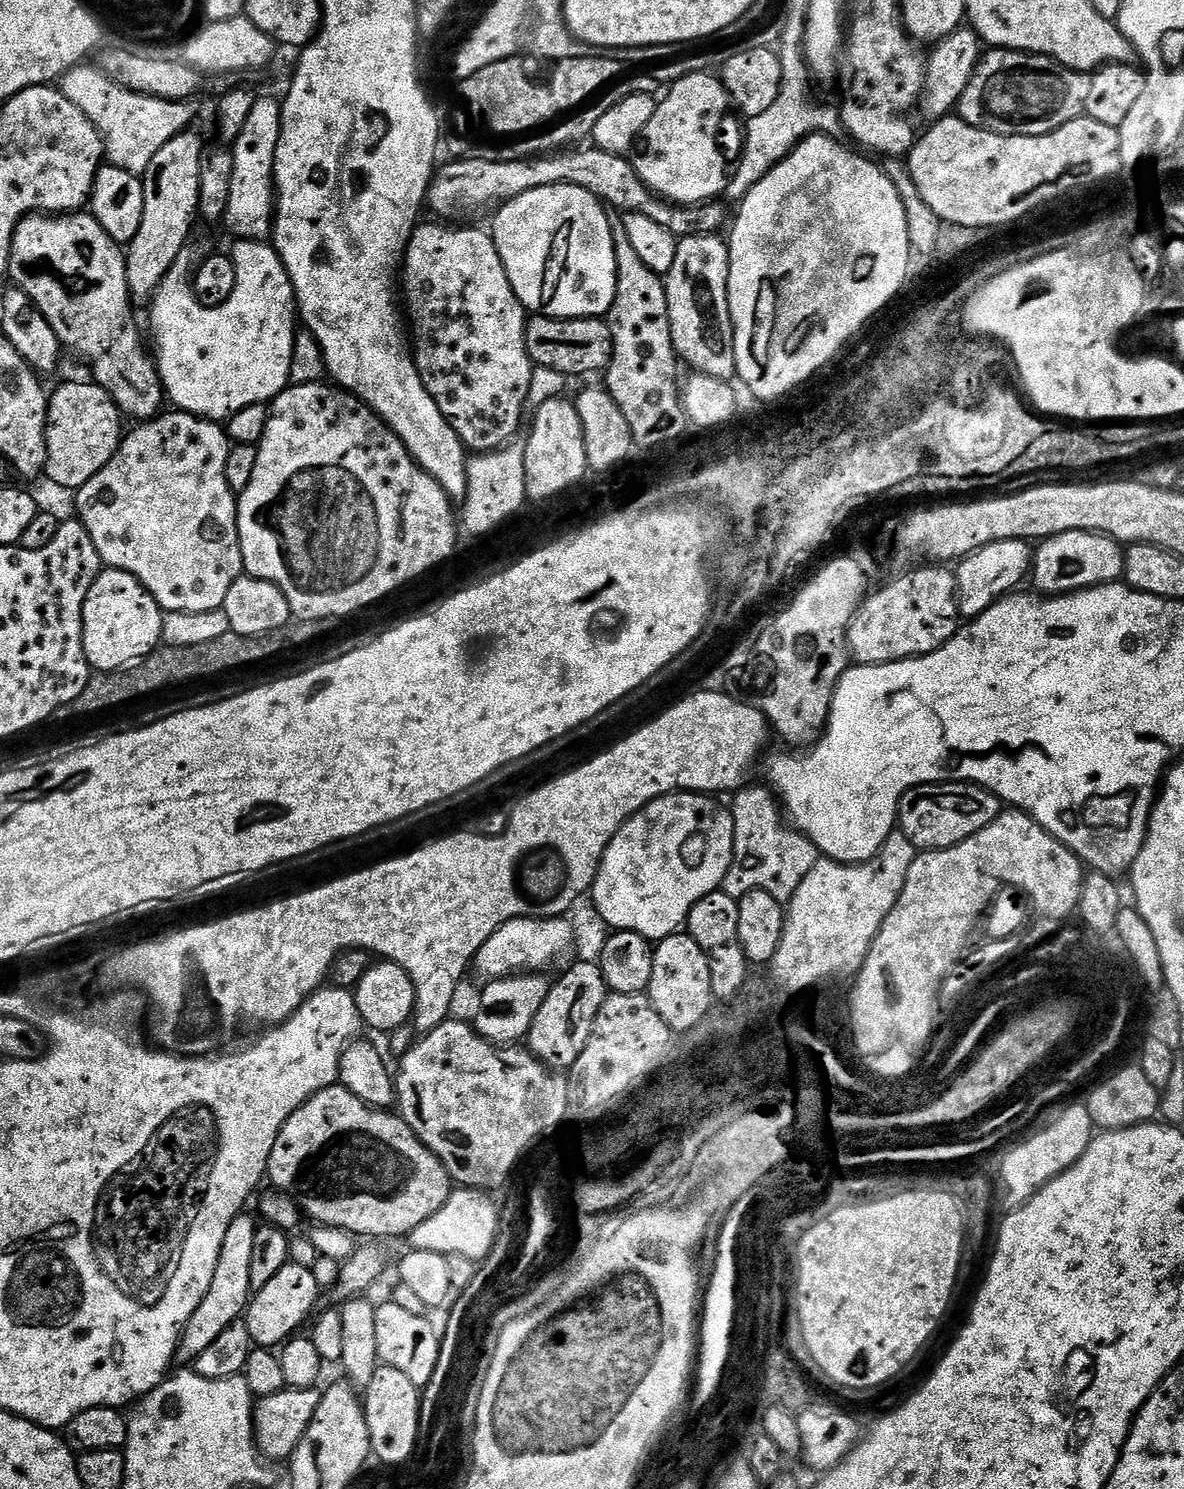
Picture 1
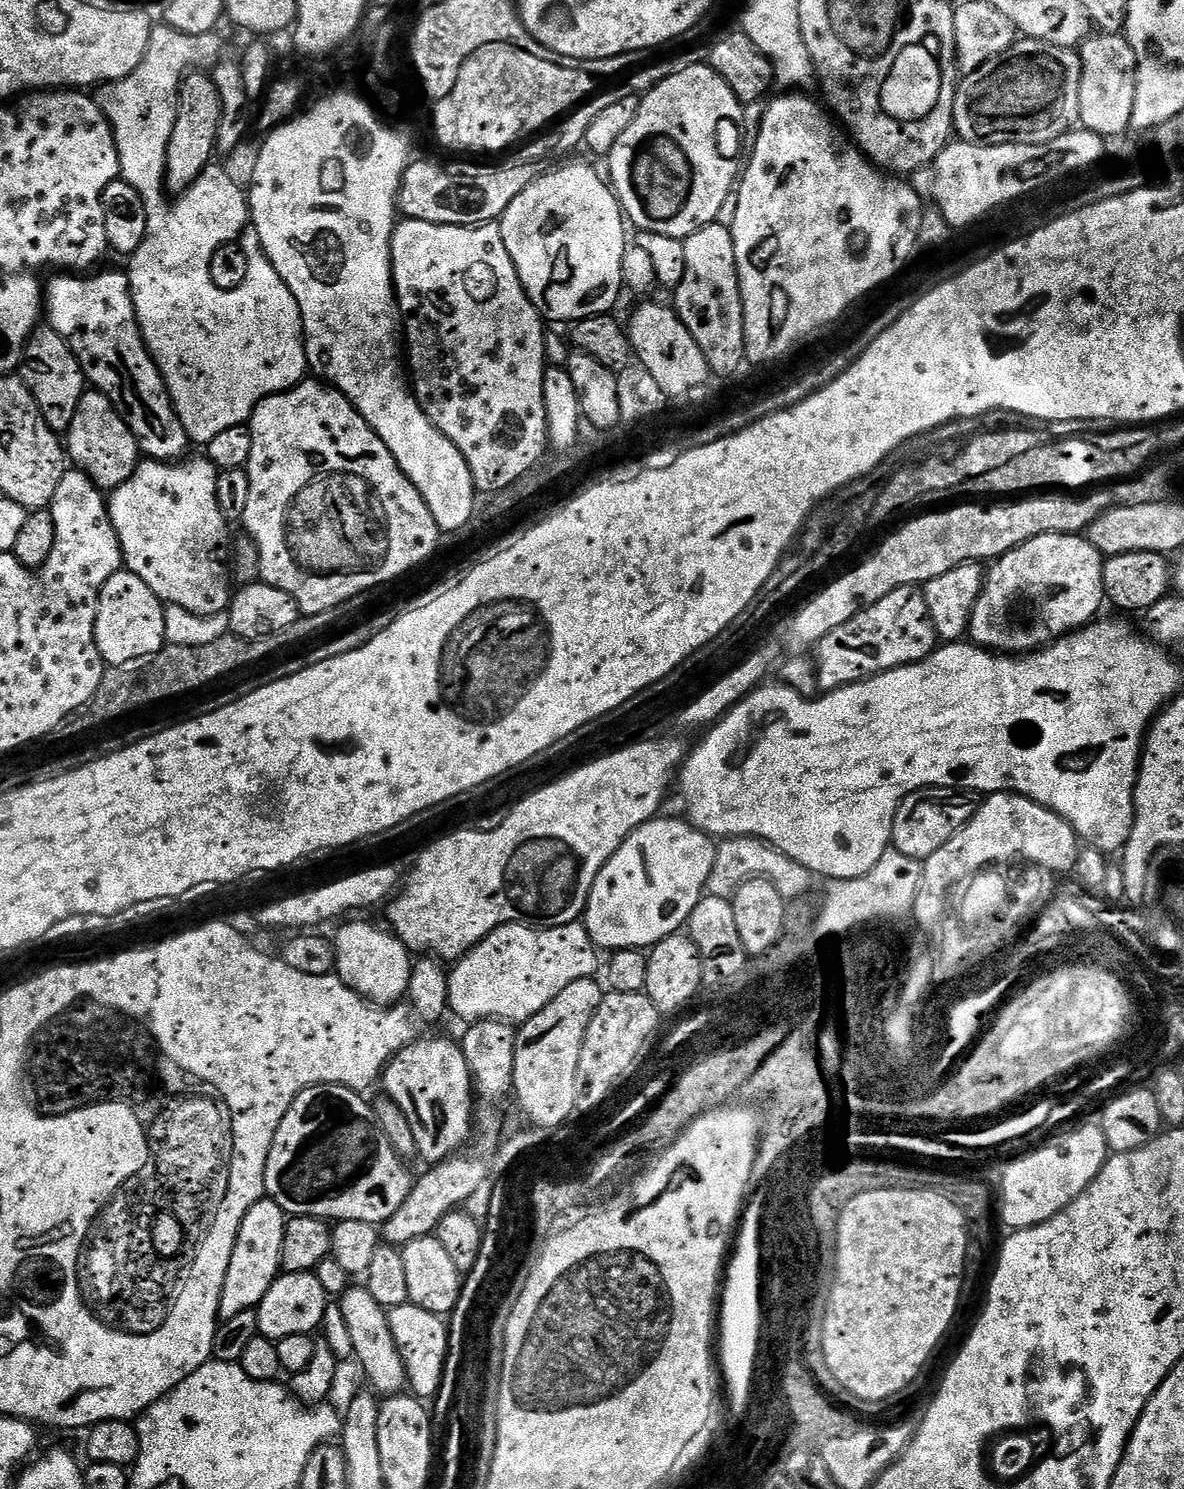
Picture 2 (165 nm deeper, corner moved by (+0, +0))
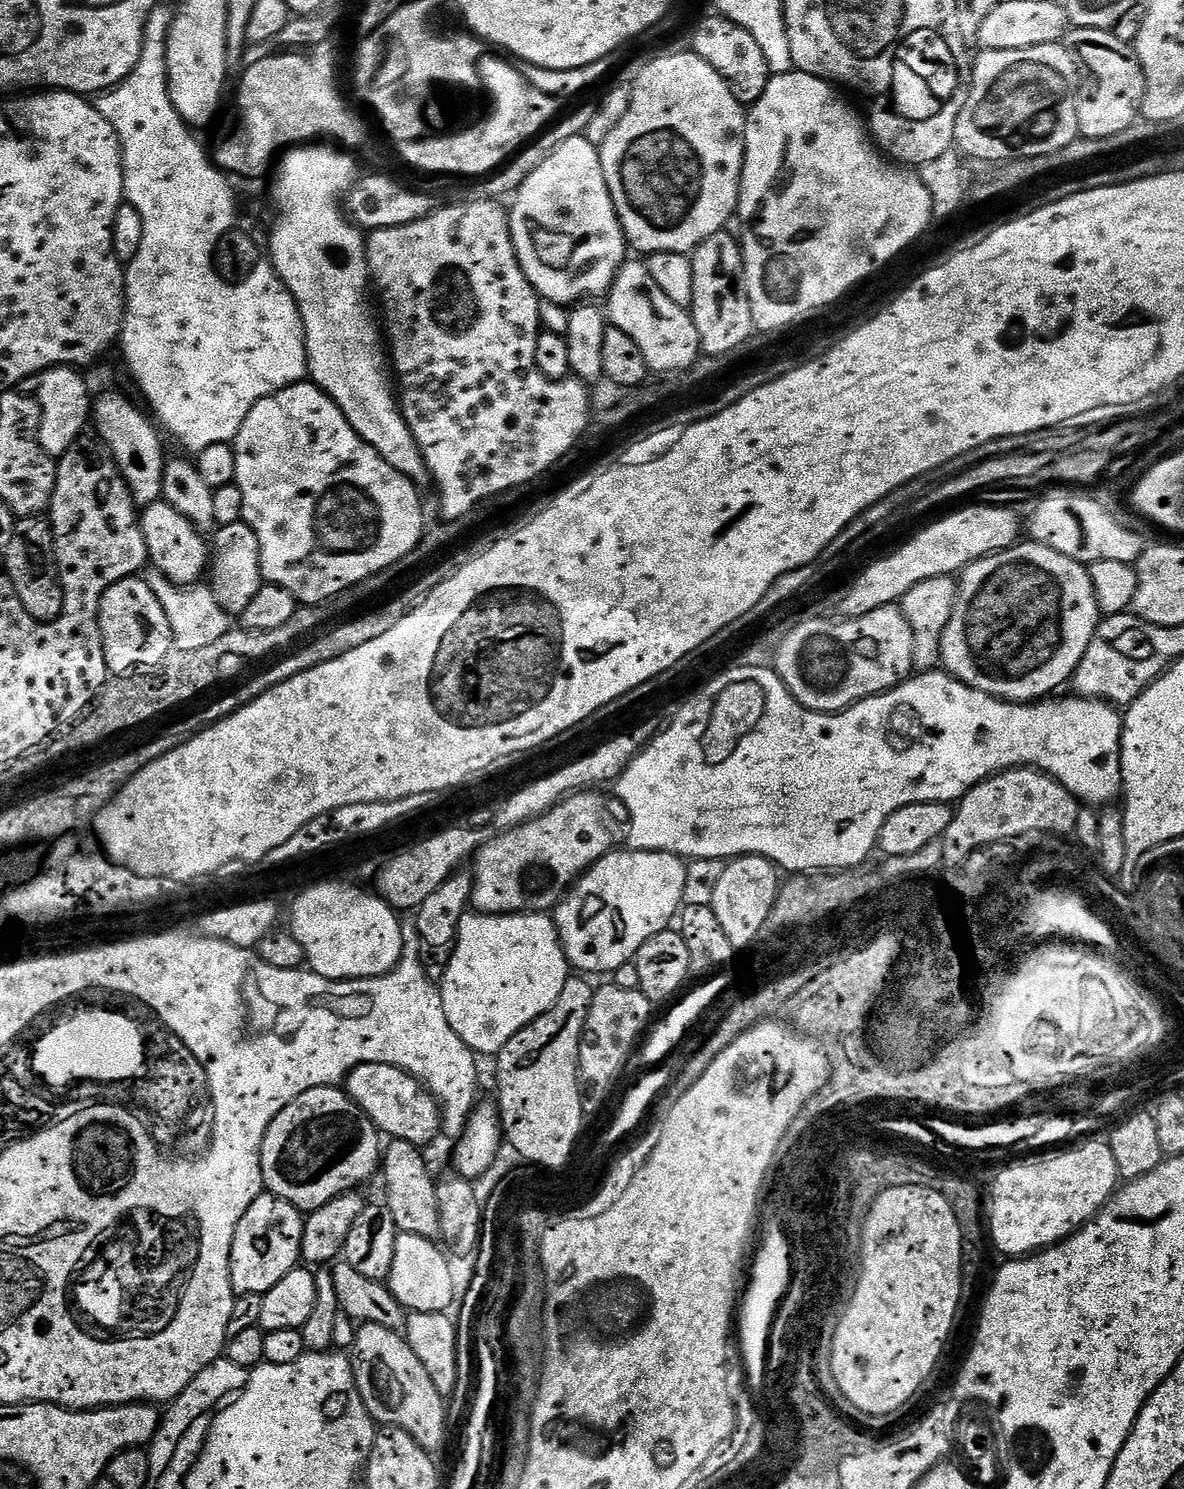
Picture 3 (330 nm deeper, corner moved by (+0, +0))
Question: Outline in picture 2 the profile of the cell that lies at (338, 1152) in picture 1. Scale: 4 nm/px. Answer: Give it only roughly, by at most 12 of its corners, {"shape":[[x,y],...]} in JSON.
{"shape":[[319,1084],[274,1134],[267,1199],[382,1226],[414,1183],[361,1093]]}

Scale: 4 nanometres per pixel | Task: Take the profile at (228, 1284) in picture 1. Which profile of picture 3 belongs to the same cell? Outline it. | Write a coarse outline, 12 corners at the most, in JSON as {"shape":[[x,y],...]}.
{"shape":[[265,1190],[230,1246],[237,1296],[263,1296],[302,1260],[305,1213]]}

